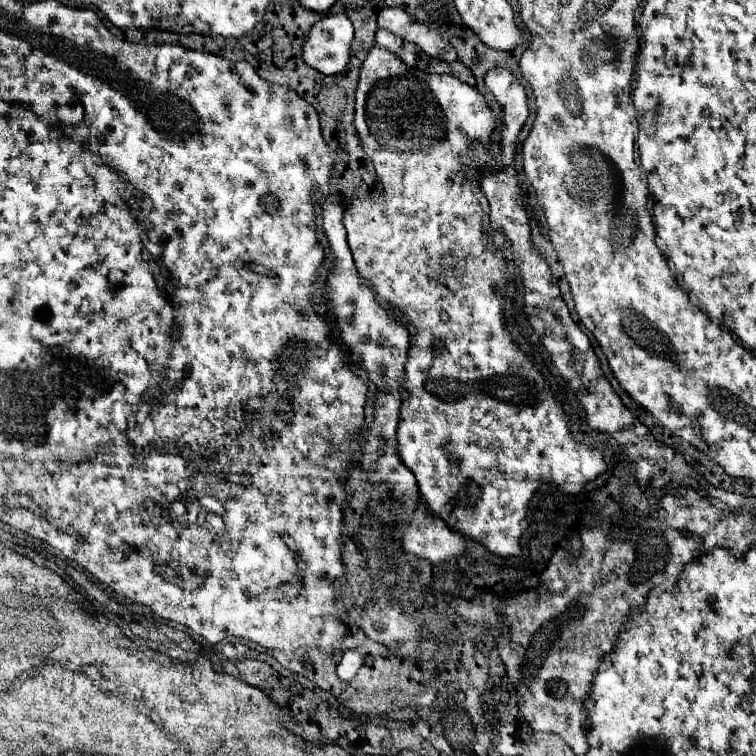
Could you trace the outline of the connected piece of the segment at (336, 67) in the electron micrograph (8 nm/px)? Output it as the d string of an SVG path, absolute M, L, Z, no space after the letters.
M344 13L326 15L312 25L302 45L302 57L312 69L324 75L336 75L348 65L352 39L352 21Z

